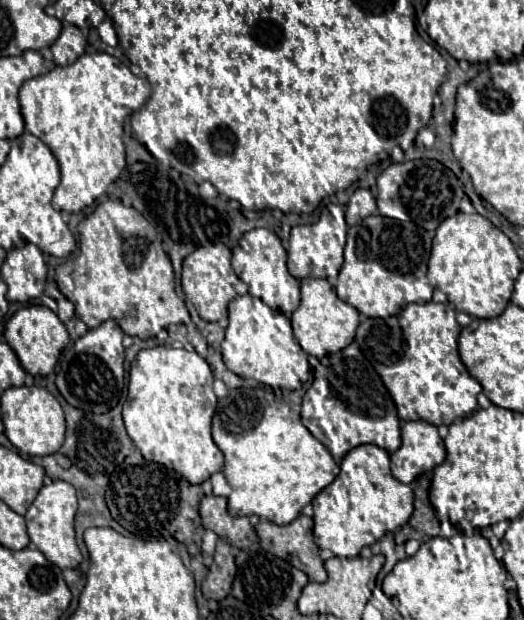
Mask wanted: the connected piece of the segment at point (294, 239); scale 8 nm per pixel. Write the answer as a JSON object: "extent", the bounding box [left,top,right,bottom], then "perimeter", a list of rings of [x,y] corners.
{"extent":[288,204,347,279],"perimeter":[[[336,204],[325,206],[320,213],[318,223],[292,227],[290,247],[288,247],[288,271],[296,279],[304,279],[304,277],[332,279],[332,277],[336,277],[344,263],[343,251],[346,237],[347,224],[342,208]]]}

